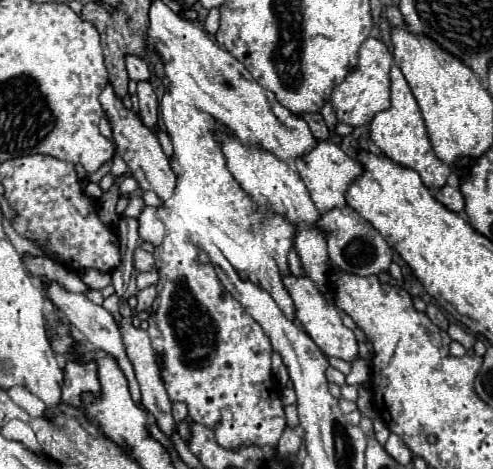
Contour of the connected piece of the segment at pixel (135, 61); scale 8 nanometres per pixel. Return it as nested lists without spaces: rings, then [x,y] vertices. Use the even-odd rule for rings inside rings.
[[[135,54],[127,56],[125,66],[127,66],[129,78],[135,80],[135,82],[139,82],[139,80],[149,80],[149,76],[151,76],[151,74],[149,74],[149,66],[147,66],[147,60],[141,58],[141,56],[135,56]]]

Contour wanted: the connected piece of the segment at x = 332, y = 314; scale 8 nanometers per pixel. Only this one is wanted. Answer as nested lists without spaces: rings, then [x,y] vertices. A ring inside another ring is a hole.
[[[285,276],[283,284],[287,286],[295,308],[297,308],[297,320],[301,322],[303,330],[311,336],[311,340],[321,348],[321,352],[325,356],[335,356],[341,358],[345,362],[355,362],[359,358],[359,350],[357,350],[357,338],[353,334],[353,330],[349,330],[347,326],[343,326],[341,316],[337,312],[337,306],[331,306],[329,300],[315,288],[315,284],[311,284],[311,280],[307,280],[307,276],[303,278],[295,278],[295,276]]]

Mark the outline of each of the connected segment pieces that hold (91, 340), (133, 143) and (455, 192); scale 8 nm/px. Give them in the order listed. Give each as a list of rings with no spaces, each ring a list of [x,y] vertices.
[[[51,282],[47,288],[45,288],[45,296],[47,300],[51,300],[51,304],[61,312],[63,318],[67,318],[67,322],[73,326],[73,337],[81,344],[87,346],[90,350],[105,350],[109,352],[121,366],[123,374],[127,376],[129,380],[129,392],[133,396],[135,402],[141,400],[141,392],[139,392],[139,384],[135,380],[135,374],[133,374],[133,368],[131,368],[131,362],[127,360],[127,354],[125,354],[125,348],[123,348],[123,338],[119,334],[119,328],[113,320],[113,316],[103,308],[103,306],[97,306],[93,304],[85,294],[73,294],[73,292],[67,292],[63,290],[59,284]]]
[[[111,84],[105,86],[105,90],[101,92],[99,100],[101,100],[101,106],[103,106],[109,122],[111,122],[117,154],[121,154],[121,158],[127,162],[127,166],[129,166],[131,174],[137,178],[139,186],[143,190],[153,190],[161,200],[169,200],[171,194],[173,194],[173,190],[175,190],[177,176],[173,174],[173,170],[169,166],[169,160],[167,160],[167,156],[161,150],[161,144],[157,140],[157,136],[141,122],[141,118],[137,114],[133,114],[131,110],[127,110],[121,104],[121,100],[117,100]]]
[[[443,186],[443,188],[439,188],[439,190],[435,192],[435,198],[437,198],[443,206],[447,206],[449,210],[453,210],[453,212],[463,212],[463,208],[465,208],[465,200],[463,200],[463,194],[461,194],[459,188]]]

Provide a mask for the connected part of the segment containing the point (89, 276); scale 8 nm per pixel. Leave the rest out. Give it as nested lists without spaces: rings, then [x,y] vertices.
[[[83,270],[79,274],[79,278],[89,286],[89,288],[105,288],[111,284],[111,274],[107,272],[99,272],[99,270]]]

